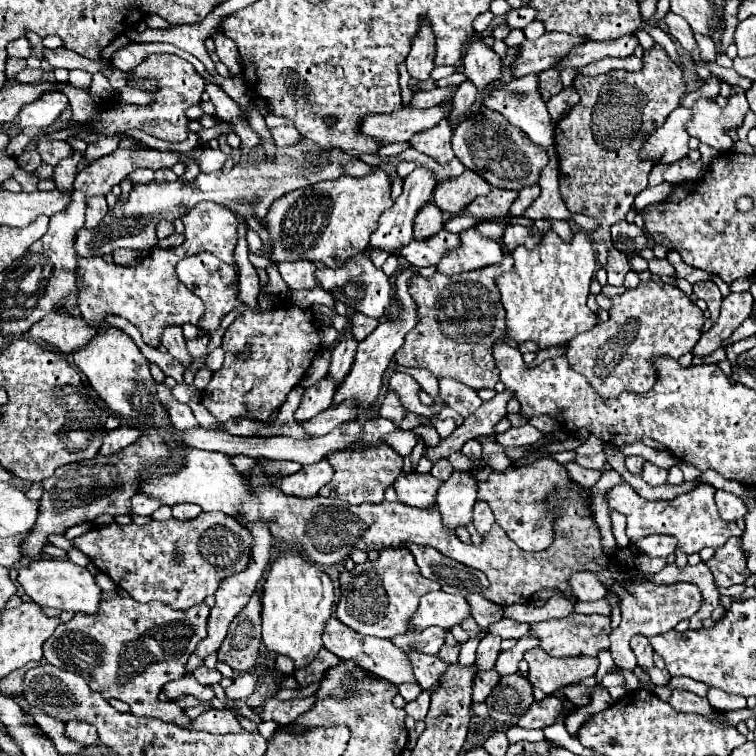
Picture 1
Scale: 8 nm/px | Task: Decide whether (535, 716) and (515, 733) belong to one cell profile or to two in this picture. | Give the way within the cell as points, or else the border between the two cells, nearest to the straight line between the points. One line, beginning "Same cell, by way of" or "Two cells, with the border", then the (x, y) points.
Two cells, with the border (517, 725), (527, 730), (543, 730)

